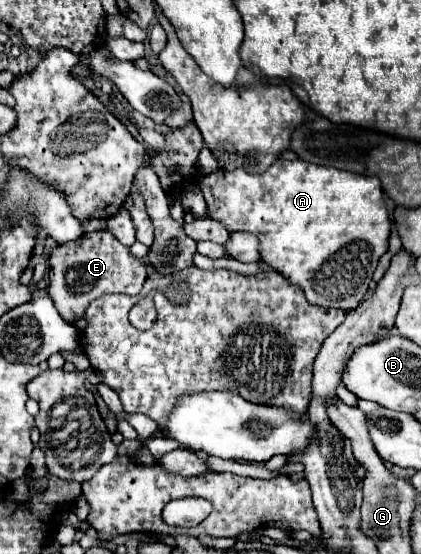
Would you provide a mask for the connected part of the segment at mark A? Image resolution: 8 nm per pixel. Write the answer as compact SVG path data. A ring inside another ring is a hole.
M278 159L260 175L250 175L244 169L218 169L202 177L200 191L206 199L208 219L226 225L228 231L248 231L256 235L262 261L288 279L288 283L302 287L308 303L314 303L316 307L350 311L356 309L362 299L366 299L372 273L378 265L378 259L388 251L390 237L390 215L378 177L354 175L350 171L320 167L300 159ZM342 247L344 255L336 255Z

